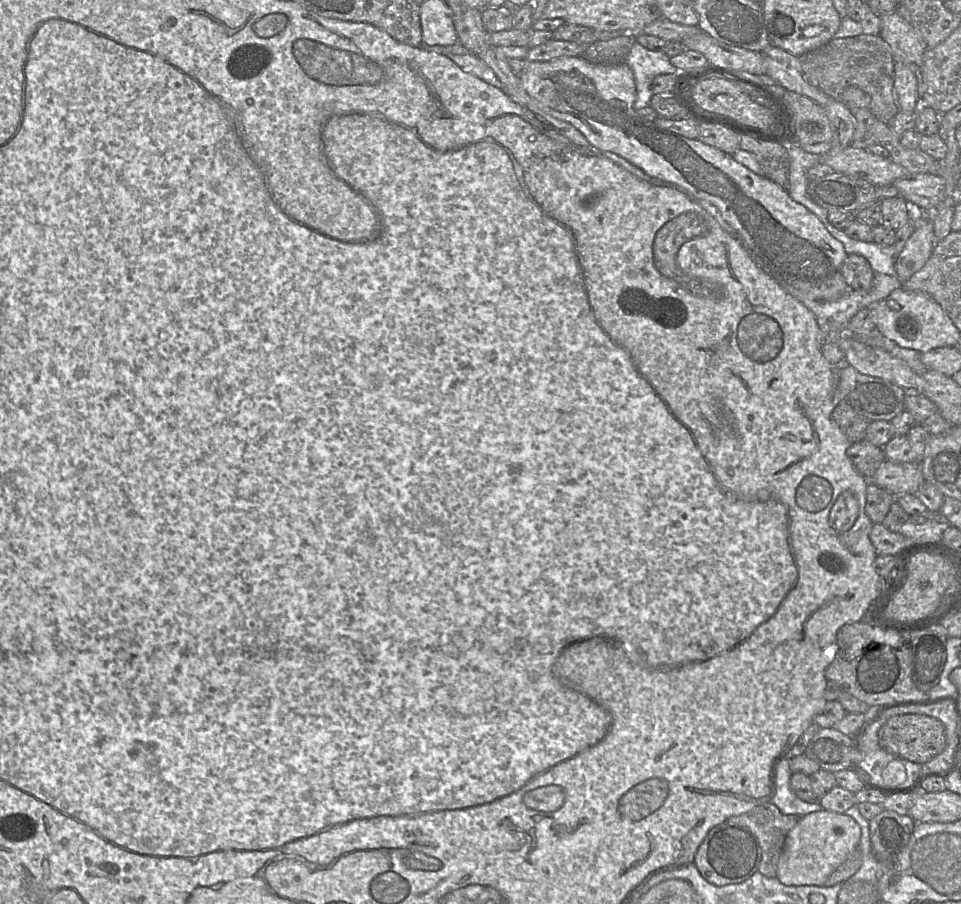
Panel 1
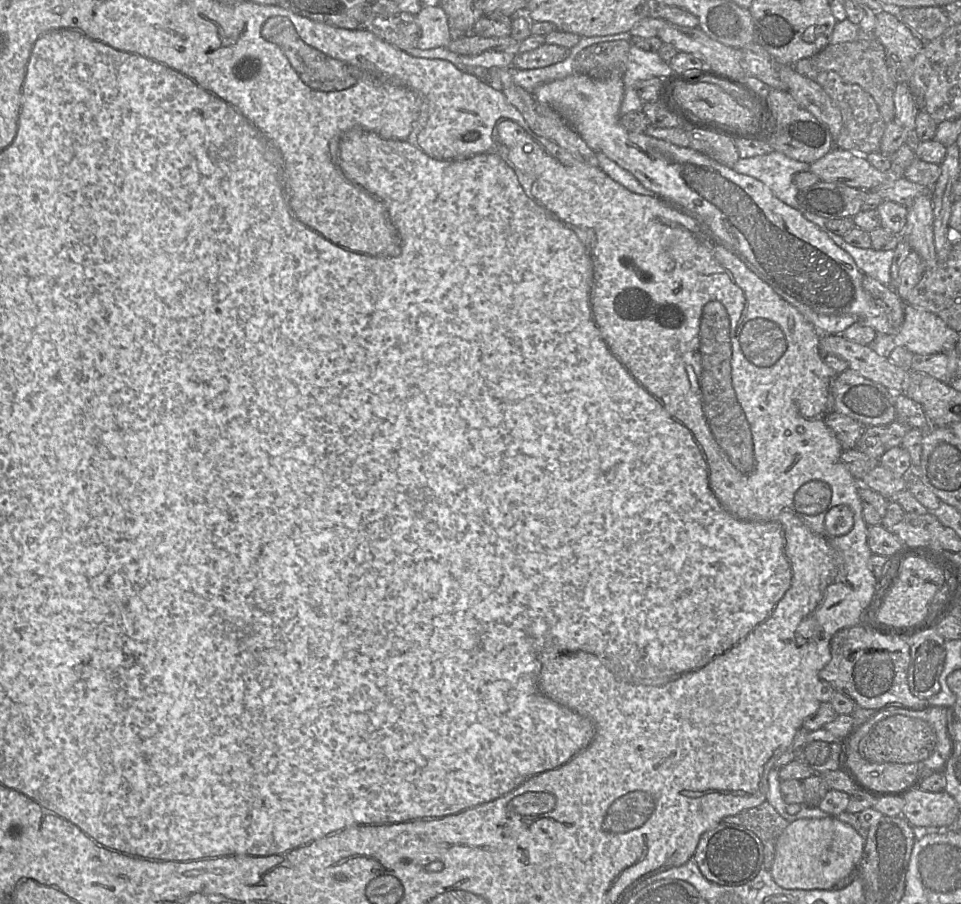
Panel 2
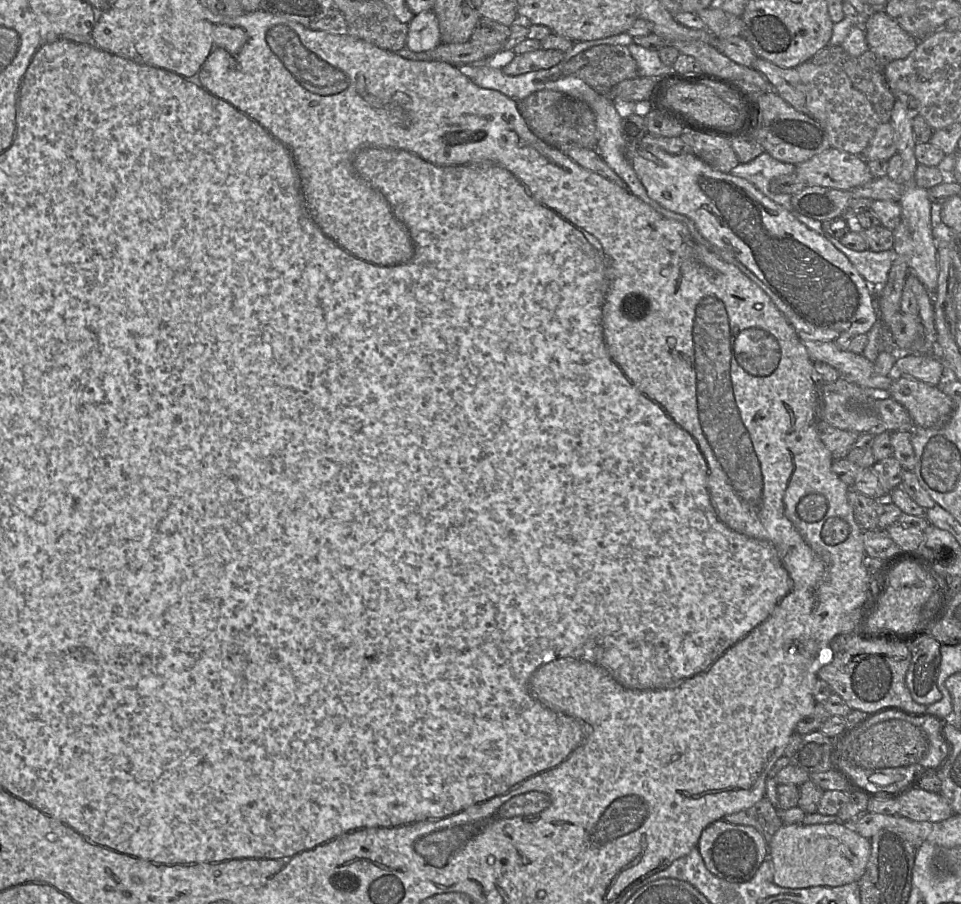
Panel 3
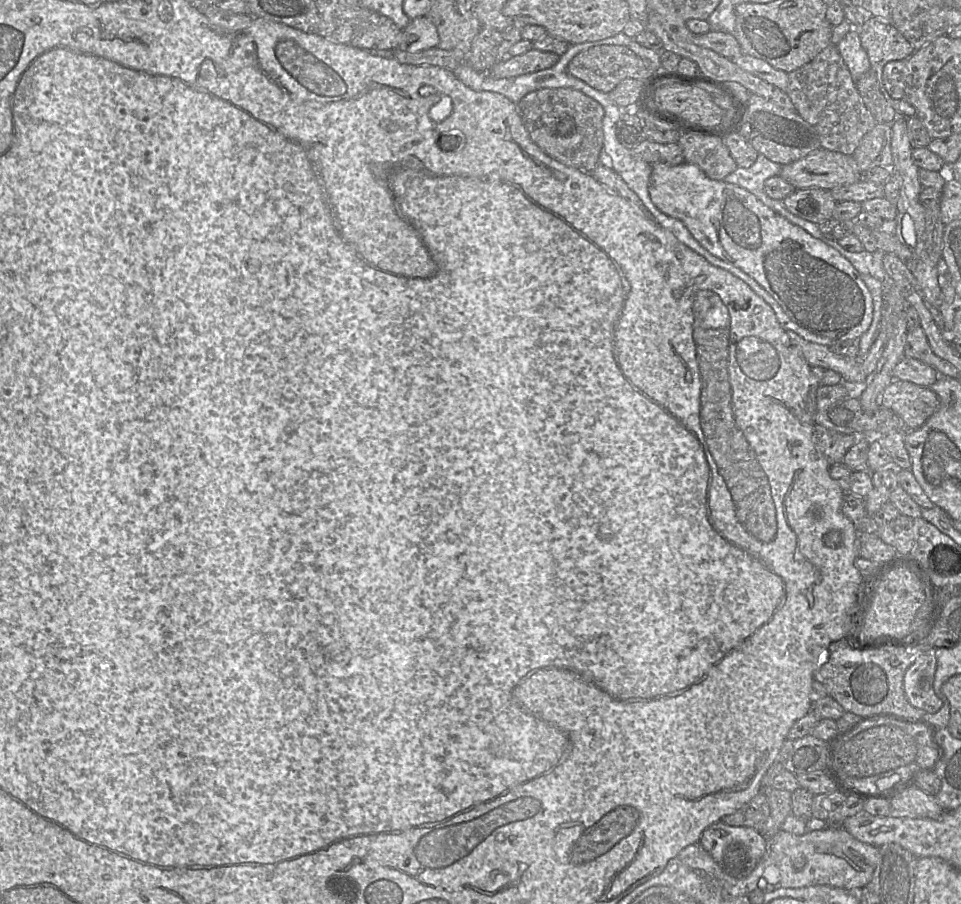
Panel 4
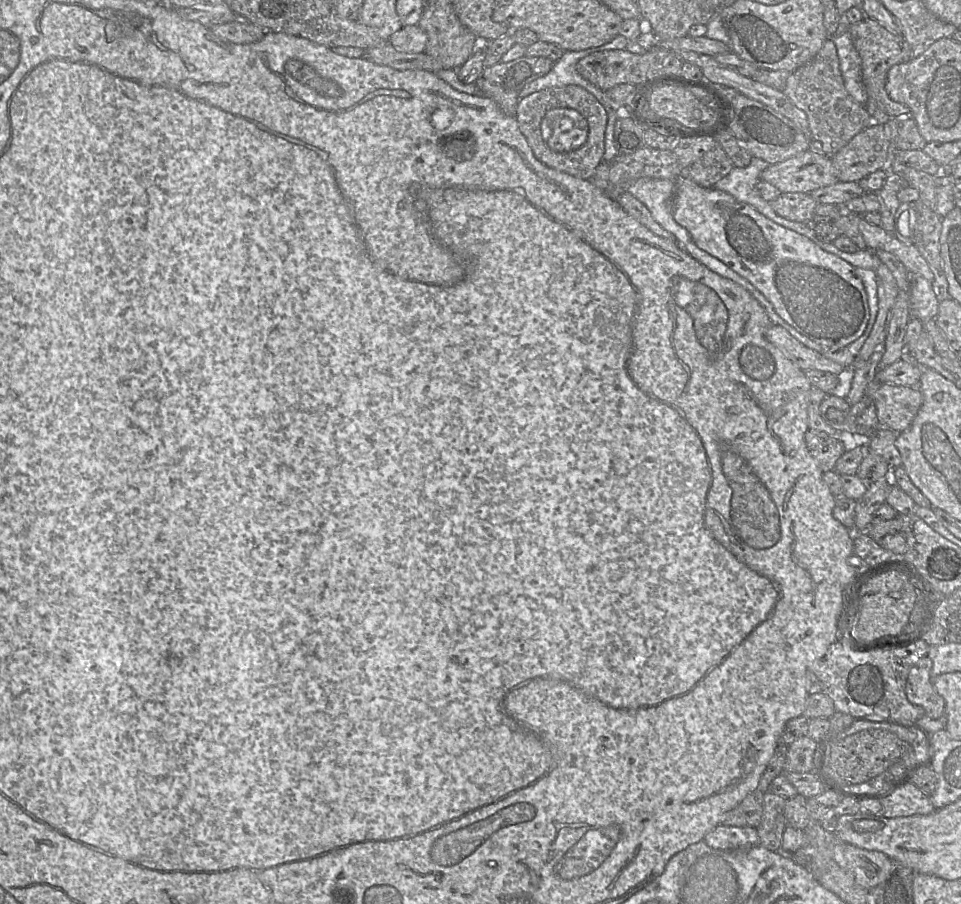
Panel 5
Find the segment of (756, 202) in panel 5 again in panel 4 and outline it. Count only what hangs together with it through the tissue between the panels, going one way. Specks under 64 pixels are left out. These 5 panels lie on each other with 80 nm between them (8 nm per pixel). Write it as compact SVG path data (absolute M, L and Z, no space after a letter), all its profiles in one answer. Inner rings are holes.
M759 154L755 163L749 168L737 167L732 173L727 175L723 181L738 185L759 199L771 210L795 224L816 239L824 242L824 237L828 239L819 229L819 225L790 213L784 206L782 200L770 198L764 190L765 181L773 176L779 176L782 165L772 162L765 156Z

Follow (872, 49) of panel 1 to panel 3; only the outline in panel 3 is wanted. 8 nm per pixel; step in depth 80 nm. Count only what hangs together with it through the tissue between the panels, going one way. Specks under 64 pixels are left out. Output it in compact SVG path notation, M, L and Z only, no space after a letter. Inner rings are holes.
M828 45L810 61L816 65L832 63L842 68L854 87L871 102L880 123L890 122L896 97L886 82L884 69L870 49L855 57L847 53L841 45Z

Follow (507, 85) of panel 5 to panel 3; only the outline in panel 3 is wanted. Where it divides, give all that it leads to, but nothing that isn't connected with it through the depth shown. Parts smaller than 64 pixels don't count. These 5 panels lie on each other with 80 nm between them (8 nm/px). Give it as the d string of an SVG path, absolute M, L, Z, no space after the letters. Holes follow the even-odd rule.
M538 49L515 55L510 63L503 66L503 73L517 76L528 72L549 69L563 60L564 53L559 50Z

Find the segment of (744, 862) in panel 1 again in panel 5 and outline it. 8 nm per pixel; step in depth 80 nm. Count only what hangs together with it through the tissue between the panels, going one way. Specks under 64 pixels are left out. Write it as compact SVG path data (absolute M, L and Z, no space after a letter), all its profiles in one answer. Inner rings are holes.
M719 824L708 832L703 841L713 849L737 850L760 845L755 827L724 826Z

